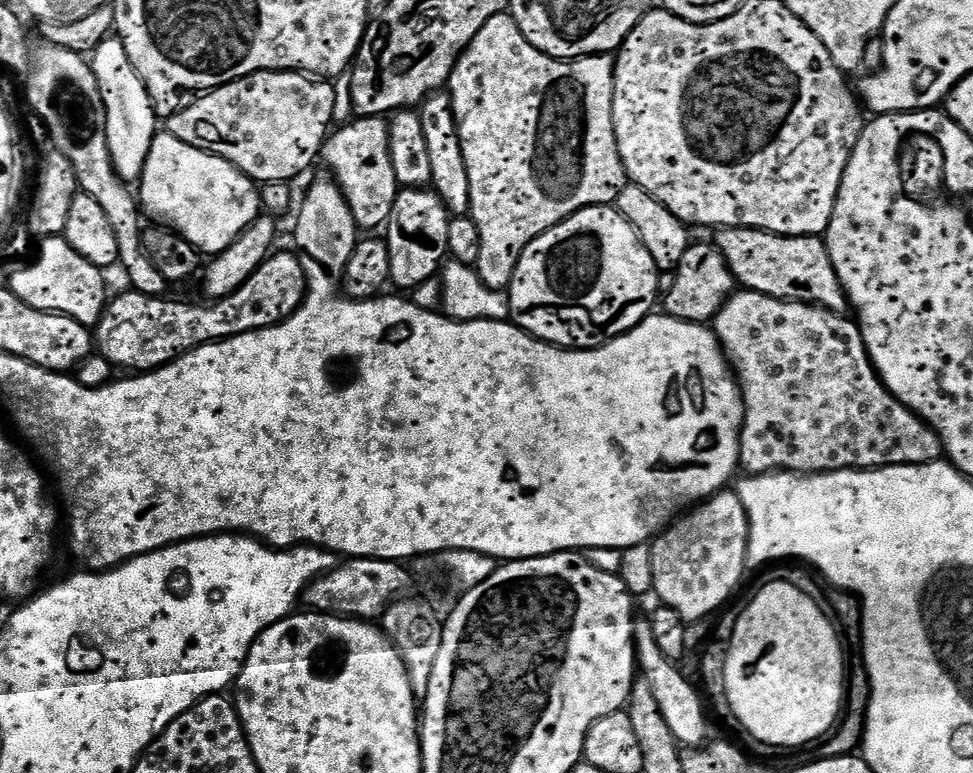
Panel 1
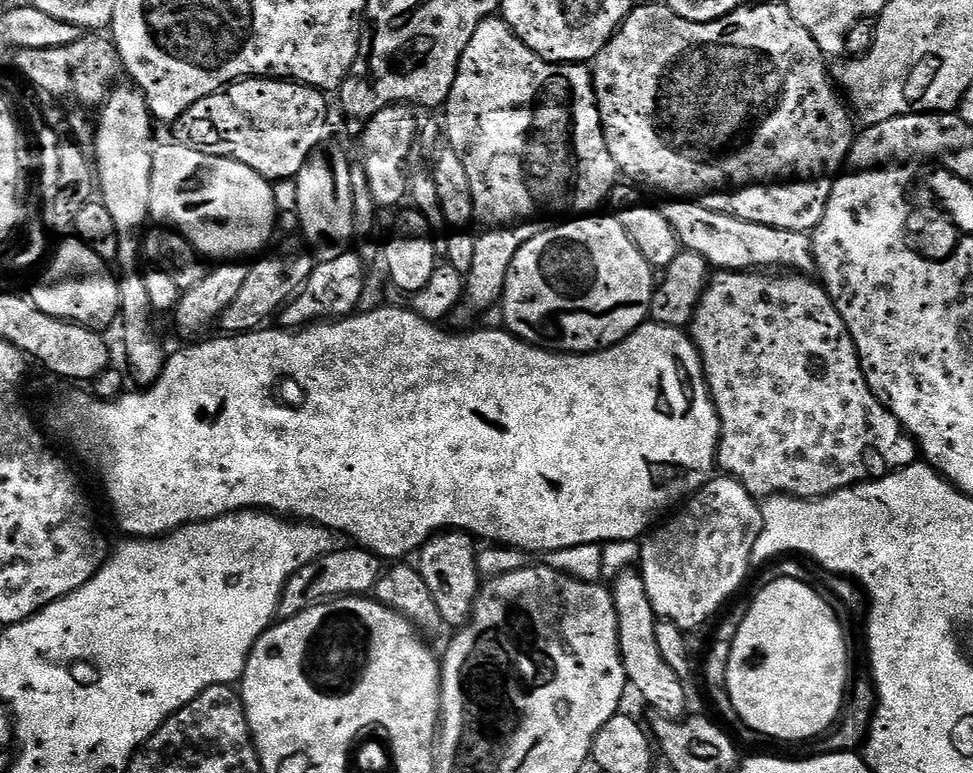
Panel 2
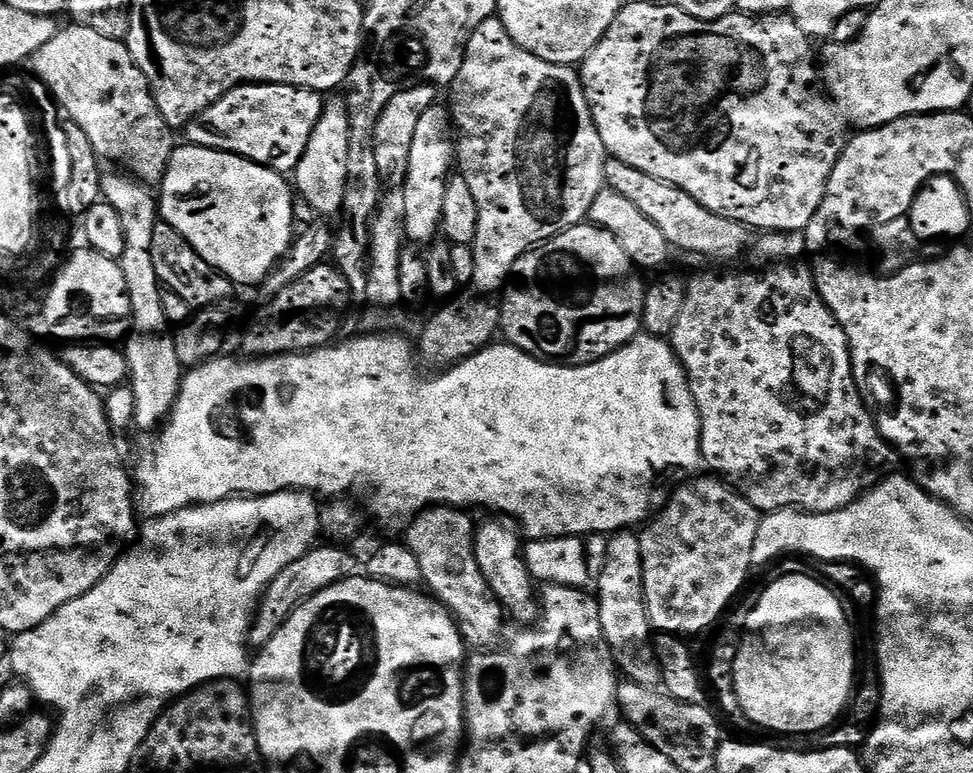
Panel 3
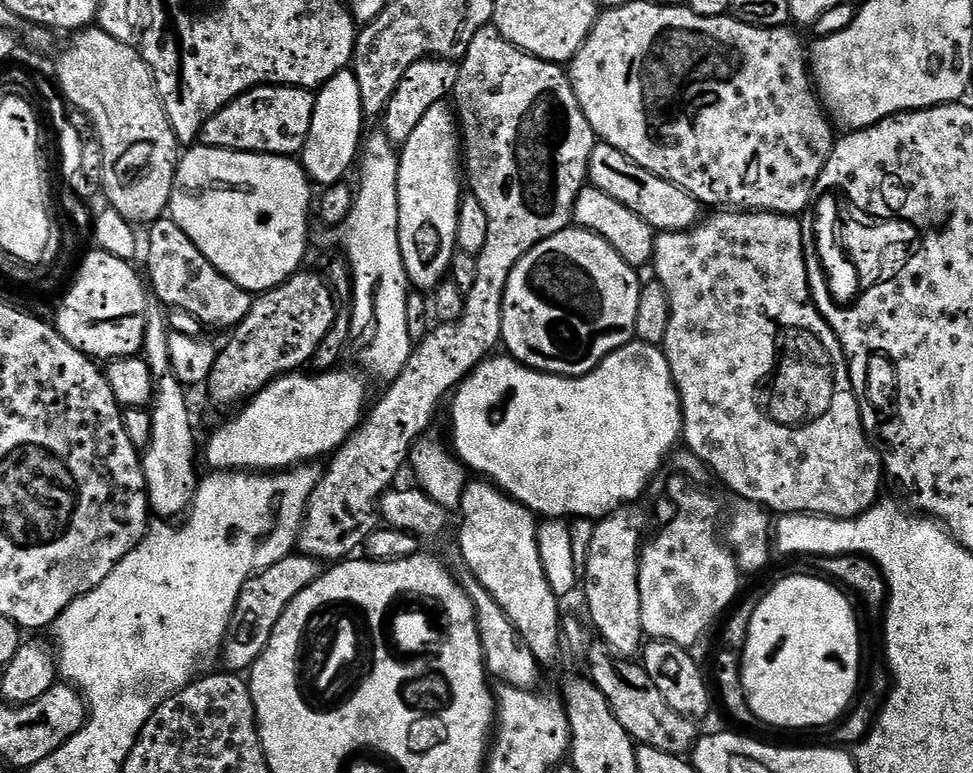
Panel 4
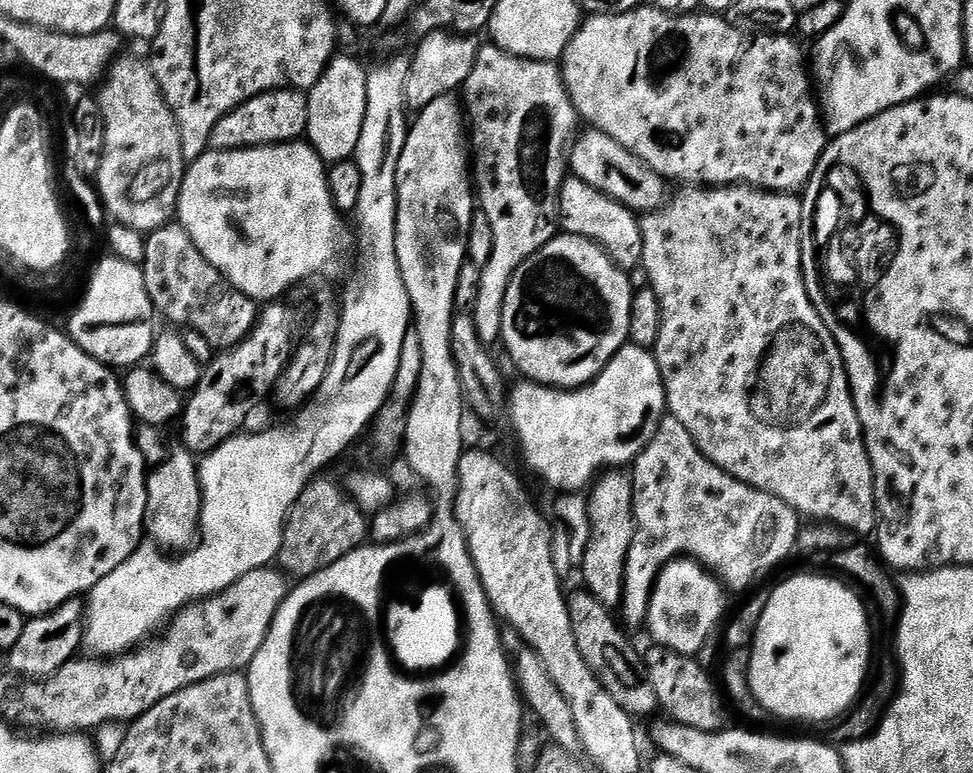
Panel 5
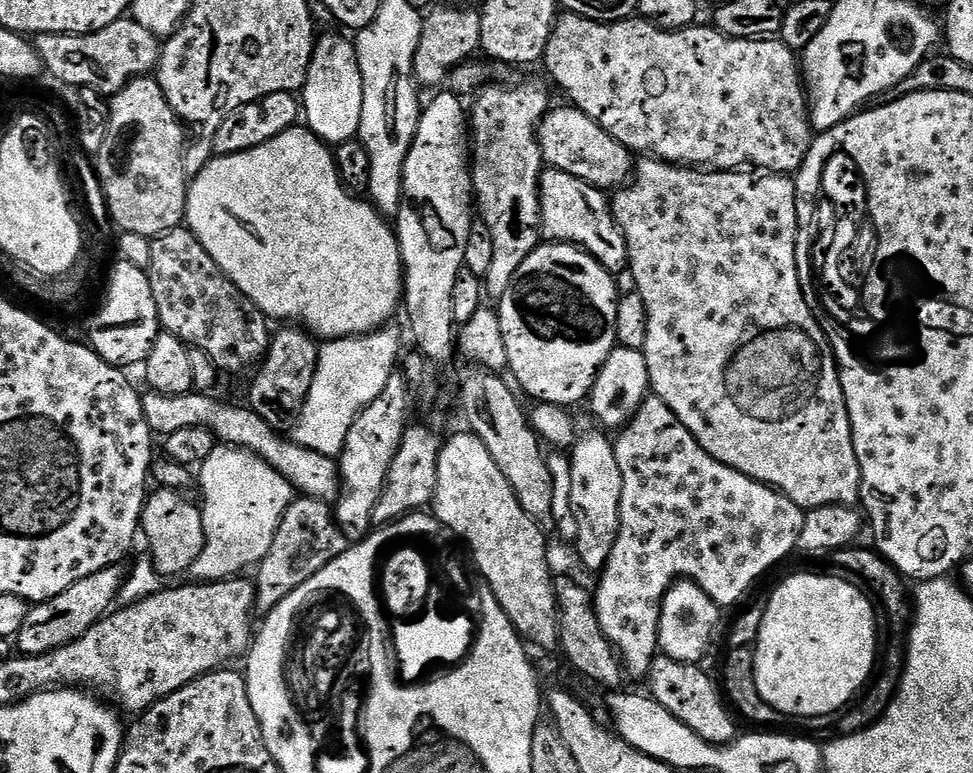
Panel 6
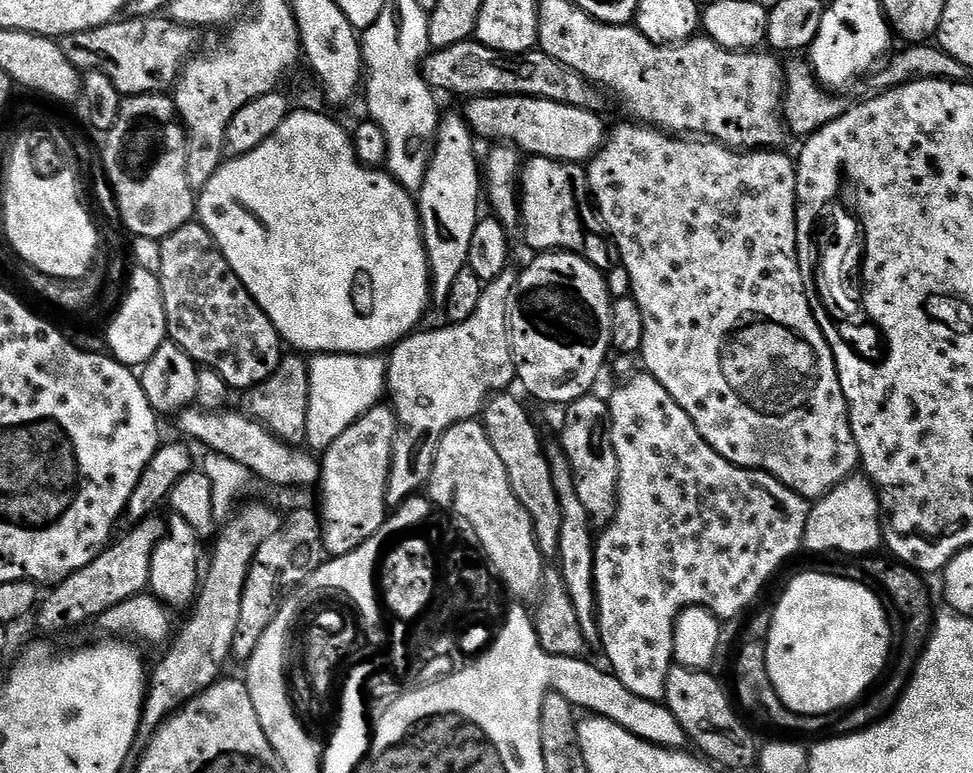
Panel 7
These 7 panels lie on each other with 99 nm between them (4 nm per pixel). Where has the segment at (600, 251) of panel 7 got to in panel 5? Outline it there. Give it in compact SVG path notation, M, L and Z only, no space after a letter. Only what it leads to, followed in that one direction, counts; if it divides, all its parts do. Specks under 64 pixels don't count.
M575 178L565 179L560 187L558 224L567 235L581 236L599 244L623 272L628 273L642 264L642 234L637 213L594 190L594 186L586 182Z

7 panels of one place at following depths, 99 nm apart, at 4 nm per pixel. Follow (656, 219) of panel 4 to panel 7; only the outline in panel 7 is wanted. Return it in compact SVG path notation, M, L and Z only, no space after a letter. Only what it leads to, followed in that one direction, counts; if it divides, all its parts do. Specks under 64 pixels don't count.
M473 96L462 109L462 115L473 137L492 142L507 142L529 157L541 156L551 160L565 160L568 164L583 165L600 151L606 139L606 127L601 117L585 108L566 106L562 102L550 102L537 96Z

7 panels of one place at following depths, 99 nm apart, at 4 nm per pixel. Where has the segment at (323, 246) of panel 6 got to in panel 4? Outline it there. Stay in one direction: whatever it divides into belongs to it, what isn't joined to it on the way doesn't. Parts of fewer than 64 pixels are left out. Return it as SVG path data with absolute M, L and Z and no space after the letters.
M192 146L181 155L176 171L170 219L186 230L194 246L198 246L226 278L247 292L263 294L301 271L303 264L300 263L308 252L308 212L310 216L314 204L312 191L314 185L299 159Z

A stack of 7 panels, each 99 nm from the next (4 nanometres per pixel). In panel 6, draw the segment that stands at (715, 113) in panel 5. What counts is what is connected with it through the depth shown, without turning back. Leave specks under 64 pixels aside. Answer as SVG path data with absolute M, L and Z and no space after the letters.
M570 11L557 15L556 25L552 31L550 42L544 51L543 67L548 67L552 80L569 96L571 107L582 110L594 122L602 126L620 144L626 145L633 153L647 154L658 160L667 160L669 164L681 166L699 166L704 170L740 170L745 166L751 166L756 170L769 172L783 172L795 174L806 162L806 154L810 150L814 139L812 118L808 107L806 85L802 79L802 68L798 63L797 53L784 45L779 38L765 38L763 40L735 40L726 34L716 31L715 27L680 28L677 32L668 32L659 28L657 24L643 18L629 18L627 20L613 20L601 22L599 20L587 20L585 16L579 16Z

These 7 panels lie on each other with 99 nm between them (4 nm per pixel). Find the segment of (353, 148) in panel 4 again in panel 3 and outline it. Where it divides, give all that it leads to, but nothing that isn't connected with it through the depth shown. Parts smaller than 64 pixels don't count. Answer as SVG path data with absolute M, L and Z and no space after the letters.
M332 99L325 103L324 112L318 118L318 126L314 126L314 134L310 134L306 154L302 154L294 173L294 188L299 199L301 196L320 218L335 217L339 213L342 190L346 190L346 158L350 154L348 105L343 99Z

